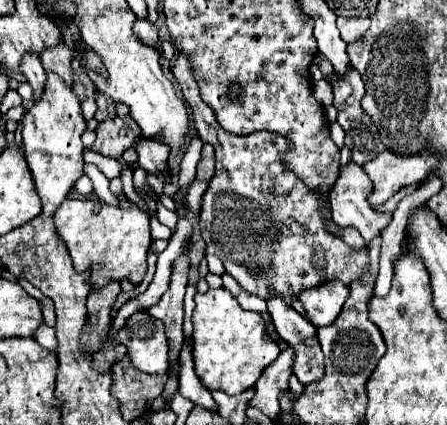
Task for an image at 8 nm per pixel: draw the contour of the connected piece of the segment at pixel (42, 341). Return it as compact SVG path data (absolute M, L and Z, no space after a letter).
M43 324L35 332L35 340L37 340L39 346L43 346L45 350L49 350L49 352L53 352L57 356L57 338L55 338L55 330L53 328L49 328L47 324Z

